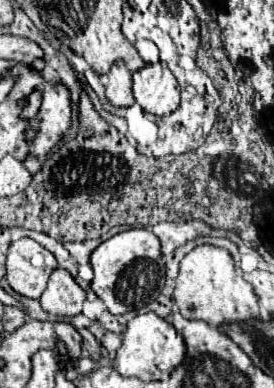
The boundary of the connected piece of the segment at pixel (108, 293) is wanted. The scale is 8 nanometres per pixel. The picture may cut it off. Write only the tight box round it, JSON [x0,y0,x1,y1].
[90,227,164,315]

